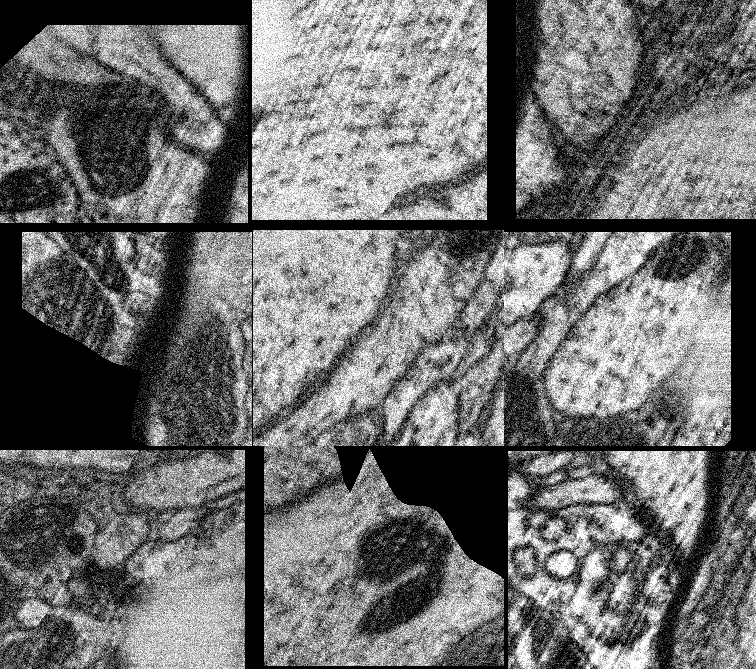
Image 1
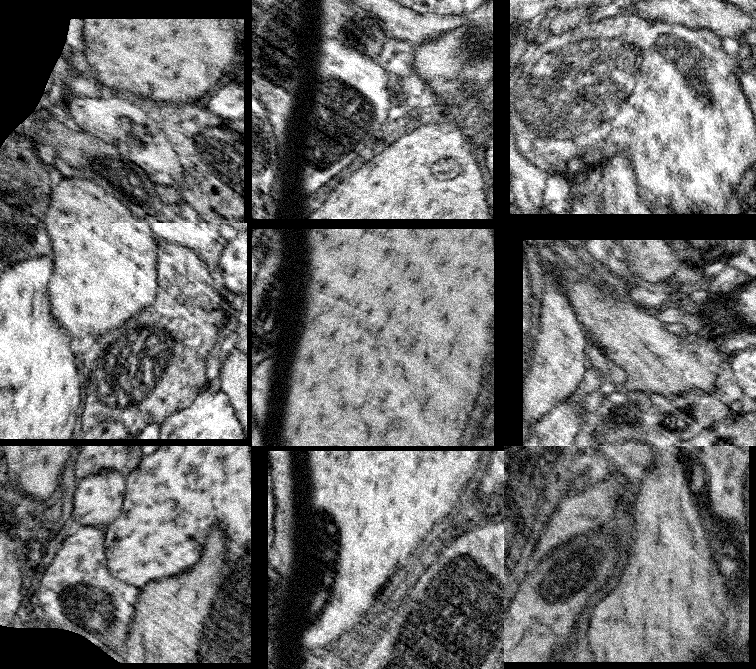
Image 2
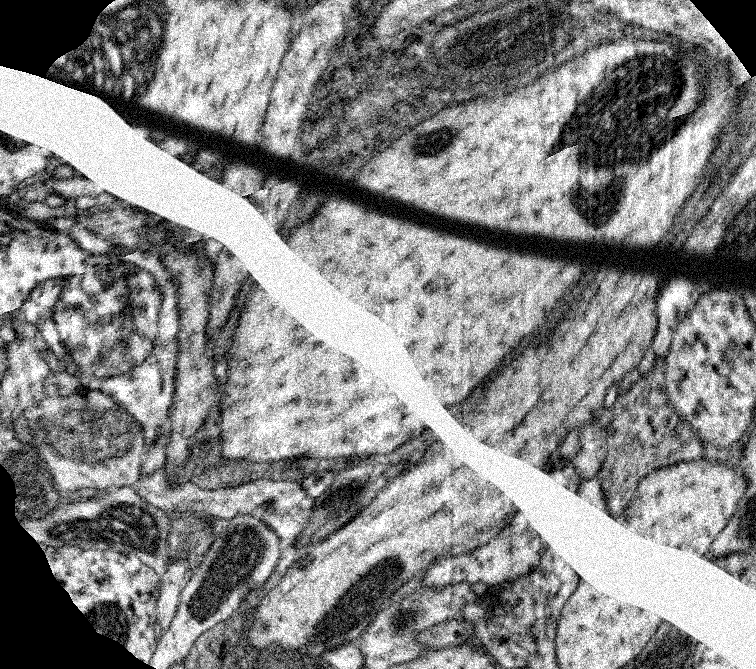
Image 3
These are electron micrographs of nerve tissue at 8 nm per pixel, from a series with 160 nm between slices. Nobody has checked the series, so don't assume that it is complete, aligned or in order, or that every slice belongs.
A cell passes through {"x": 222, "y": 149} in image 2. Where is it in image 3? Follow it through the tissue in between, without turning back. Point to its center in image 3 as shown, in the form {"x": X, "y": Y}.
{"x": 389, "y": 642}

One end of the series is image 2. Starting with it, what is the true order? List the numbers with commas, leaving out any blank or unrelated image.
2, 3, 1

